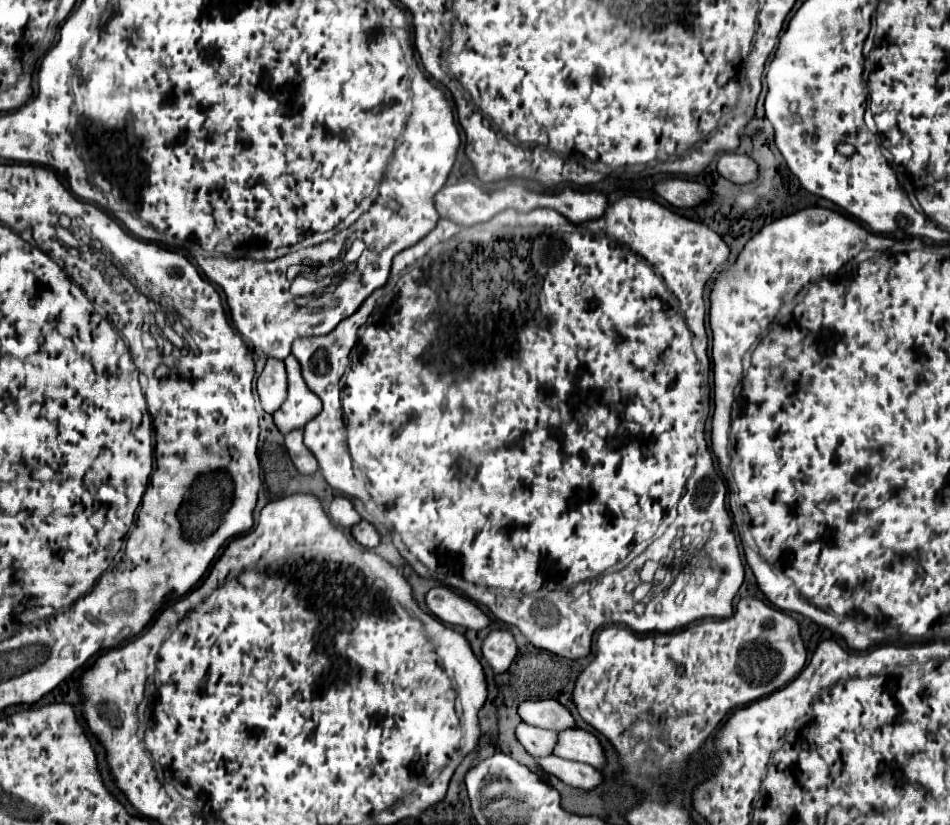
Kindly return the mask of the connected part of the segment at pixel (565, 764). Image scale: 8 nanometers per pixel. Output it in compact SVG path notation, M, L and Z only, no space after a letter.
M558 756L536 758L536 760L542 766L542 770L546 770L548 774L554 774L564 784L568 784L568 786L572 786L576 790L582 790L582 792L592 792L594 788L598 788L604 782L602 772L594 770L592 766L580 764L580 762L562 760Z

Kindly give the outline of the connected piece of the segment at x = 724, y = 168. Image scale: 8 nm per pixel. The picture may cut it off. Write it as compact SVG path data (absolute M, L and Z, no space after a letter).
M724 154L718 160L718 172L734 184L750 184L758 178L758 164L750 156Z

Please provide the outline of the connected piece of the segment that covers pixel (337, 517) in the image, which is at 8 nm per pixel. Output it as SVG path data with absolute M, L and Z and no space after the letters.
M336 496L332 500L332 506L330 506L330 518L334 524L342 526L342 528L352 528L354 524L358 524L362 518L360 514L356 512L354 504L350 498L344 498L344 496Z

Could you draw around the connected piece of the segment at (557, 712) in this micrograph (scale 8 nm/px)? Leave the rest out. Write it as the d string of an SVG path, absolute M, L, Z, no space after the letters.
M528 700L518 706L522 720L536 728L546 728L562 732L566 728L576 728L576 722L566 706L556 700Z

